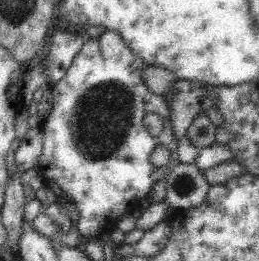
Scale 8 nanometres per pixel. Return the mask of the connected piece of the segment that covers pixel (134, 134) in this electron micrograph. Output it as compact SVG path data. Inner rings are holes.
M106 31L97 39L87 39L64 78L51 88L54 104L49 118L40 127L43 148L38 158L38 168L43 180L52 180L74 203L78 210L77 230L83 236L95 238L110 234L122 216L135 211L140 200L148 199L152 184L167 177L179 163L178 140L173 133L170 103L164 96L148 90L142 81L142 70L146 70L146 67L140 57L132 54L118 31ZM148 113L158 113L162 117L163 131L156 137L152 137L142 124L142 118ZM161 144L170 151L170 160L157 168L151 161L151 154Z

